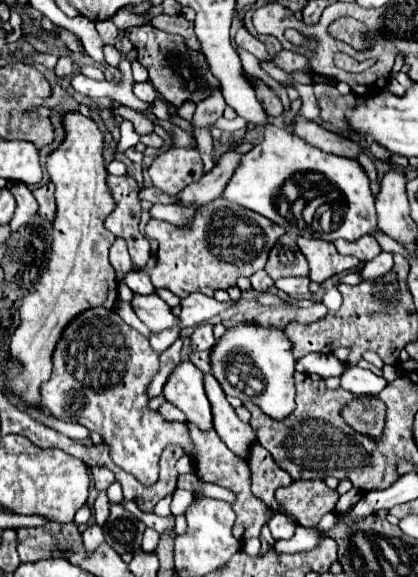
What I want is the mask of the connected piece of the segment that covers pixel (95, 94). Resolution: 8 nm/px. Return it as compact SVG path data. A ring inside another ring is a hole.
M124 56L120 61L121 65L121 80L90 80L86 78L84 74L76 74L72 76L72 88L84 96L90 96L90 98L108 98L112 102L118 102L122 106L128 106L128 108L134 108L134 110L146 110L146 102L138 100L134 96L133 84L134 79L132 75L130 60Z

